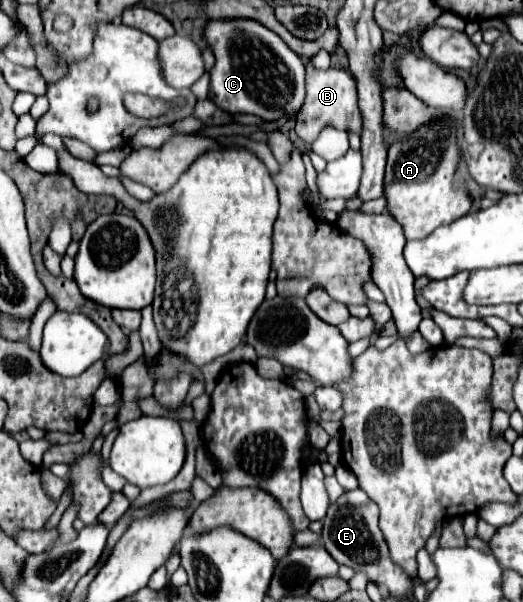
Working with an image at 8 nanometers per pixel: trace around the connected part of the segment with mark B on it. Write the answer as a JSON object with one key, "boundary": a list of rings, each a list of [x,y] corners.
{"boundary":[[[306,66],[306,100],[296,116],[296,134],[304,142],[312,144],[326,124],[332,124],[338,130],[352,130],[352,132],[360,134],[362,114],[358,110],[356,82],[354,82],[352,74],[348,74],[344,70],[336,70],[336,68],[316,70],[316,68]]]}

